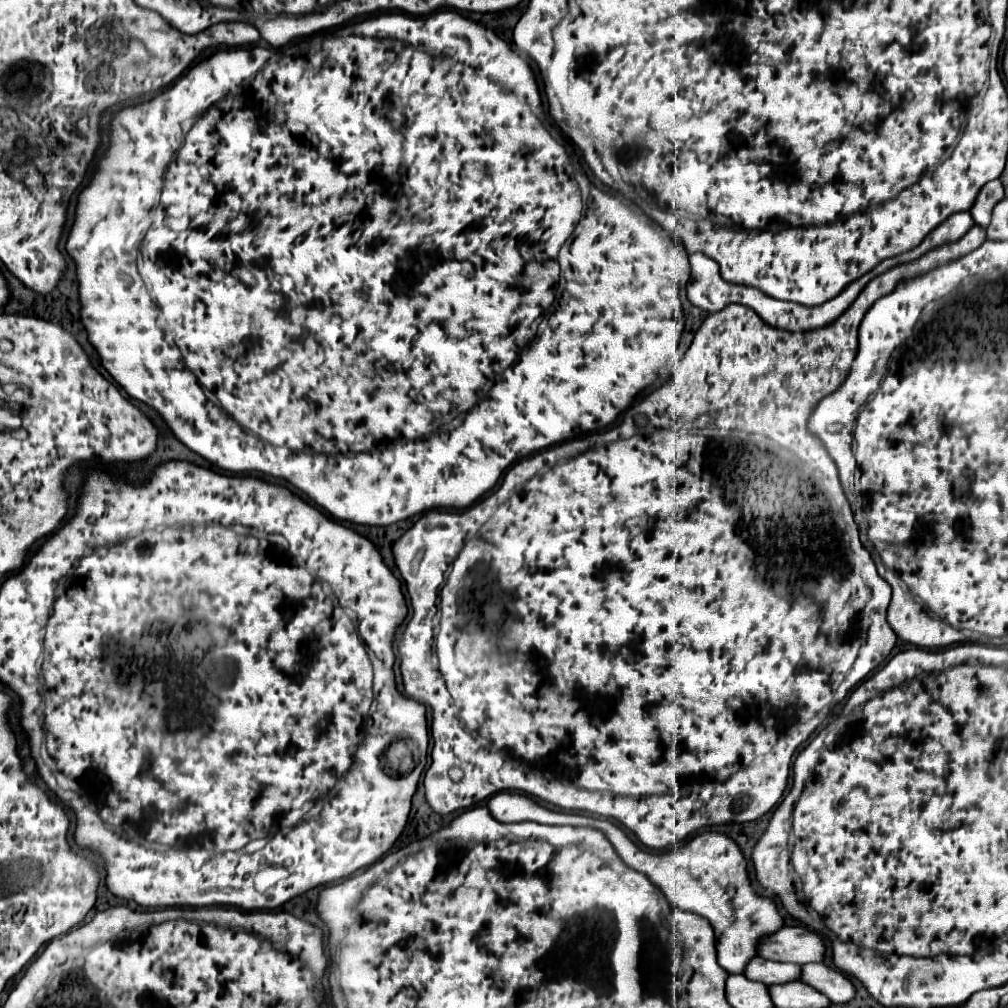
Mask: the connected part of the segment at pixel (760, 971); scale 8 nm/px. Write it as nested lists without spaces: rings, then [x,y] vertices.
[[[753,957],[747,965],[743,975],[751,981],[761,981],[765,985],[775,985],[775,983],[785,983],[785,981],[795,981],[799,979],[801,967],[793,963],[775,963],[767,961],[763,957]]]

